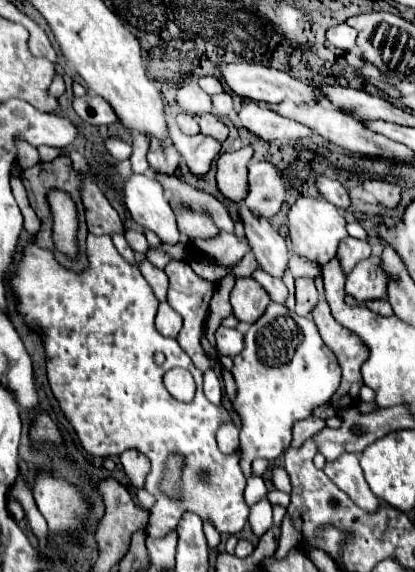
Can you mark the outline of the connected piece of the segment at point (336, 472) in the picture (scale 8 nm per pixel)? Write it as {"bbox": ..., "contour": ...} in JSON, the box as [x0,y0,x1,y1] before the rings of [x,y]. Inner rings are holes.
{"bbox":[323,453,381,513],"contour":[[[347,453],[347,455],[339,457],[337,461],[325,463],[323,473],[325,473],[339,489],[343,489],[343,491],[351,497],[351,501],[353,501],[357,507],[361,507],[363,511],[375,513],[375,511],[379,509],[381,501],[371,493],[365,477],[363,477],[363,471],[361,471],[361,465],[359,465],[357,455]]]}

